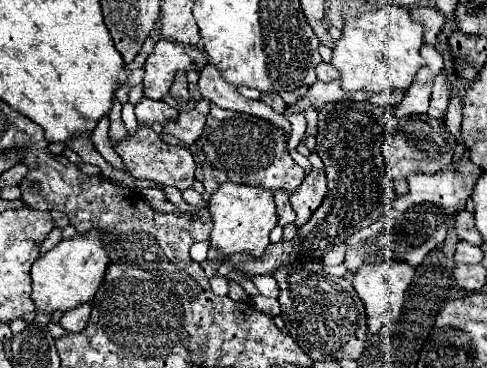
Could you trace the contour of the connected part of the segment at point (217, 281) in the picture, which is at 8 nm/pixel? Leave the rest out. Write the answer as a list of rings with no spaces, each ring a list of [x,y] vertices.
[[[214,274],[212,278],[210,278],[210,286],[212,286],[212,290],[216,292],[216,294],[228,294],[228,278],[224,278],[224,276],[220,276],[220,274]]]

